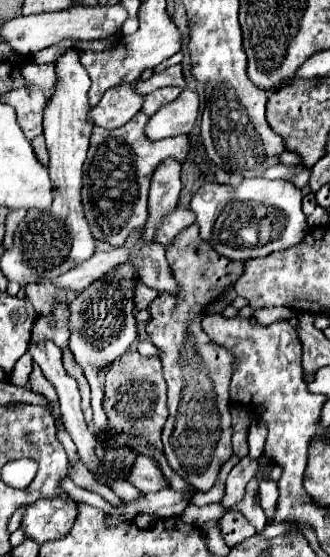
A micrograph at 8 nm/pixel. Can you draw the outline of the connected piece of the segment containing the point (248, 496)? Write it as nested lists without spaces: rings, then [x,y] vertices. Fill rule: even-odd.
[[[251,479],[245,487],[245,495],[243,499],[235,505],[235,511],[243,513],[247,517],[247,521],[259,531],[265,529],[267,525],[267,519],[265,519],[265,513],[259,503],[257,503],[257,495],[259,495],[259,481],[257,479]]]

